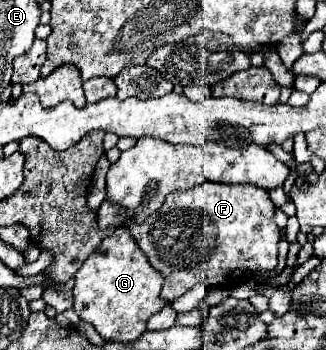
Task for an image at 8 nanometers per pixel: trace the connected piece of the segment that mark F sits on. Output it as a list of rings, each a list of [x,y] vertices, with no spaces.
[[[205,182],[187,192],[171,192],[165,198],[163,206],[153,216],[149,216],[145,224],[129,224],[127,228],[141,252],[147,256],[149,264],[165,276],[161,296],[173,302],[195,284],[229,286],[231,282],[245,278],[257,270],[275,270],[281,232],[279,226],[273,222],[273,210],[275,206],[269,200],[265,188],[257,188],[251,184],[227,186]]]

